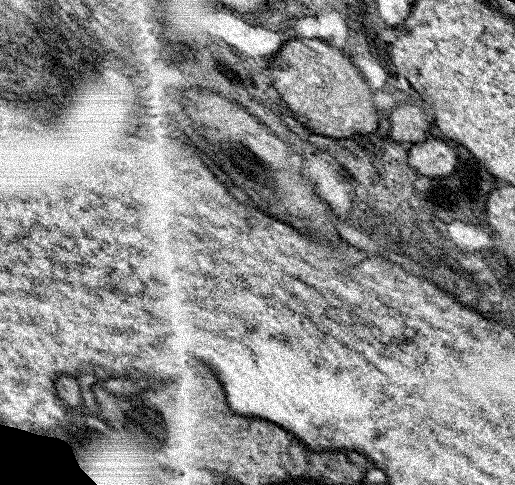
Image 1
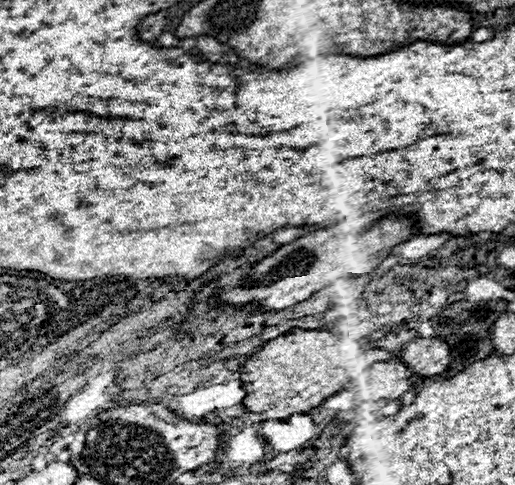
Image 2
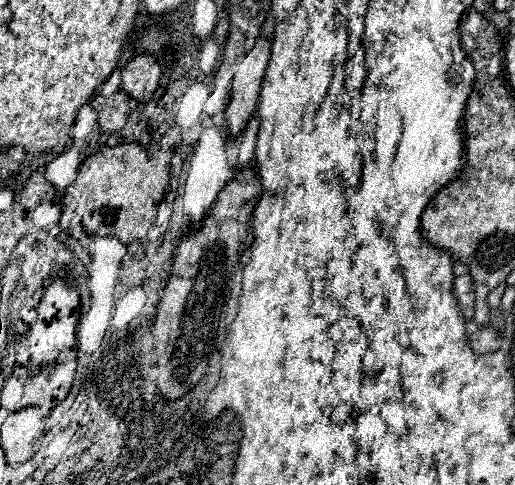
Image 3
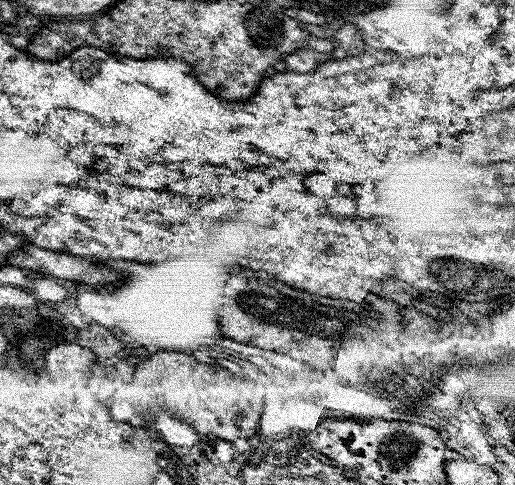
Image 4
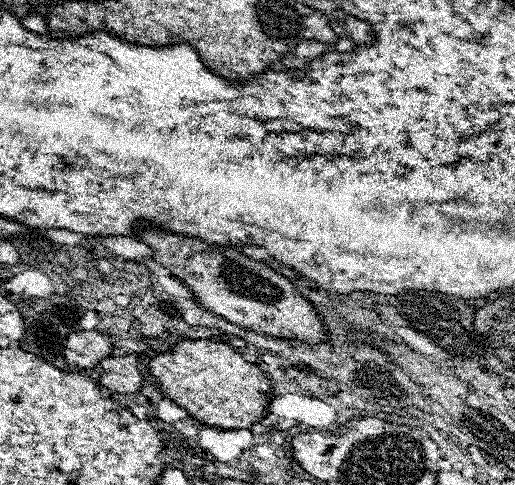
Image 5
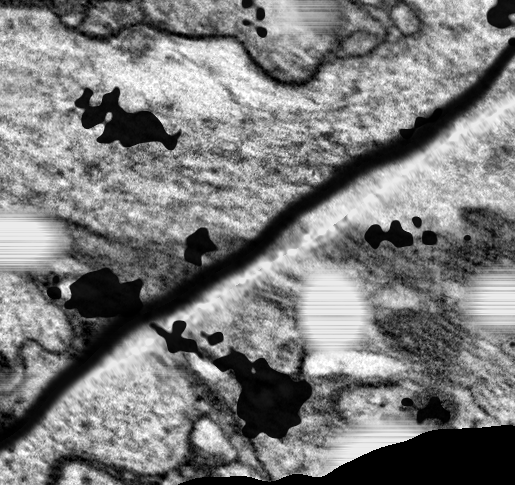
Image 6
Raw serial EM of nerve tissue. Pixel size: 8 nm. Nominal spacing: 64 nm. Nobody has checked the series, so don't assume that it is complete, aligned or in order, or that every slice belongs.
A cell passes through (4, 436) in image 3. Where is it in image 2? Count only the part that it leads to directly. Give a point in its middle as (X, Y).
(57, 479)

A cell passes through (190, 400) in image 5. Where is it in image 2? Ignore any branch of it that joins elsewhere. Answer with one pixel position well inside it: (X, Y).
(290, 374)

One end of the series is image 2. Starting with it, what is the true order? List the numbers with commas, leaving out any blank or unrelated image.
2, 5, 1, 6, 4, 3

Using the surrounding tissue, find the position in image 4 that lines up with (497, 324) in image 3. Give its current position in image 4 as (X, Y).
(335, 26)

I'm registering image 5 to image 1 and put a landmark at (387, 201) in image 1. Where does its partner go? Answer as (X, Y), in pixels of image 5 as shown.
(119, 295)

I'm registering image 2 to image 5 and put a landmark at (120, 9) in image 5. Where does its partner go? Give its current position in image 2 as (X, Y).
(400, 18)

